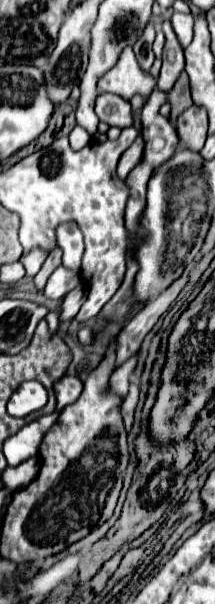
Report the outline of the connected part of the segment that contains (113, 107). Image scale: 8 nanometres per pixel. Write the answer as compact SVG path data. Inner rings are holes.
M100 93L98 95L96 115L100 117L100 121L104 121L108 125L116 125L120 129L126 129L132 125L130 103L118 95L112 95L112 93Z

